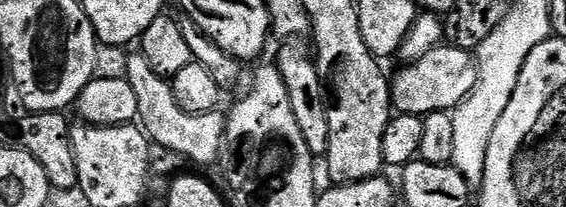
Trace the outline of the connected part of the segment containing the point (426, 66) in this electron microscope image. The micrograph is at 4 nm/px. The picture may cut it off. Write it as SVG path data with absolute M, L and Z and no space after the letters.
M443 43L437 45L428 55L420 59L411 61L401 66L399 71L390 81L390 95L392 105L398 113L417 113L425 115L427 113L440 113L443 111L453 111L457 109L461 101L465 101L470 96L472 90L478 82L478 62L475 54L469 49L457 49L454 45Z

